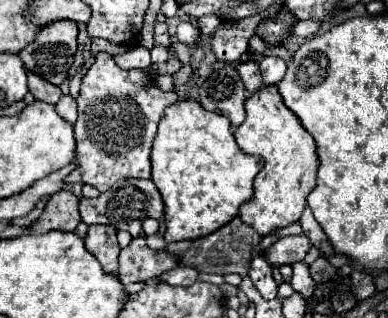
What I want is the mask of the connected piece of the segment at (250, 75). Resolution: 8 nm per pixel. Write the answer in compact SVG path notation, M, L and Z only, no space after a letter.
M247 61L247 63L239 63L239 75L241 75L241 81L245 85L245 91L247 93L255 93L263 87L263 79L261 79L261 73L259 73L259 65L255 61Z

